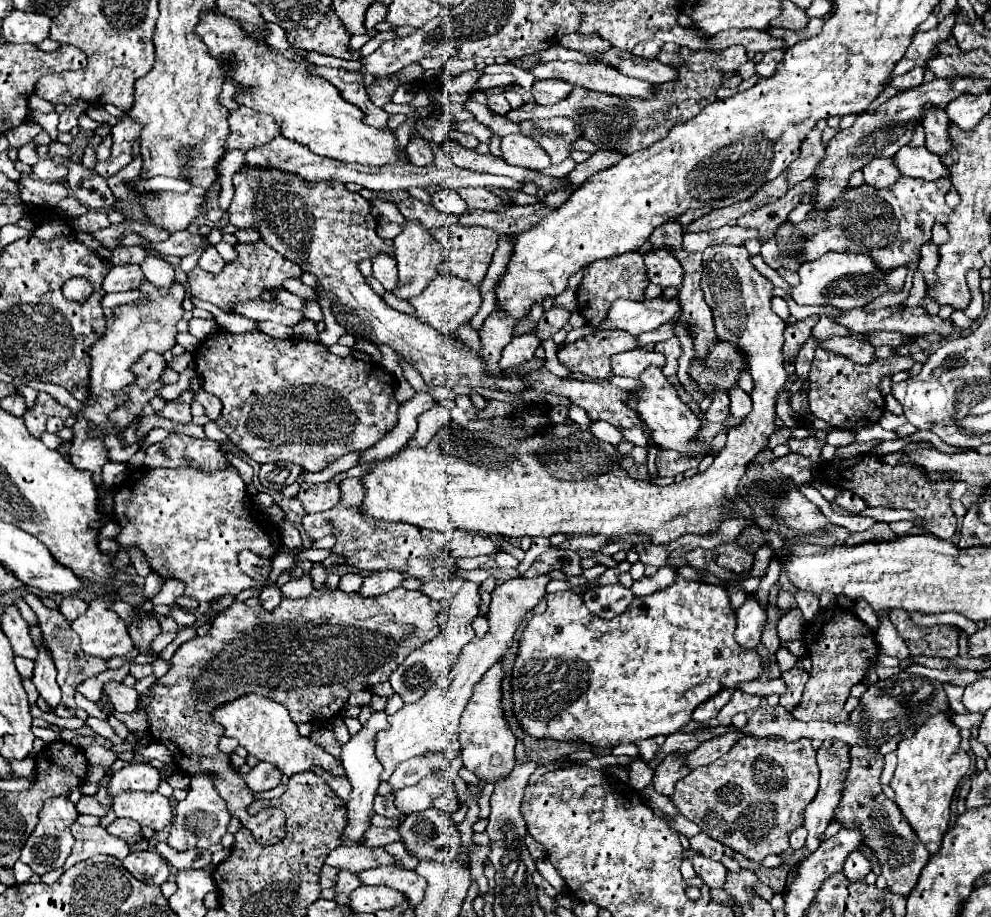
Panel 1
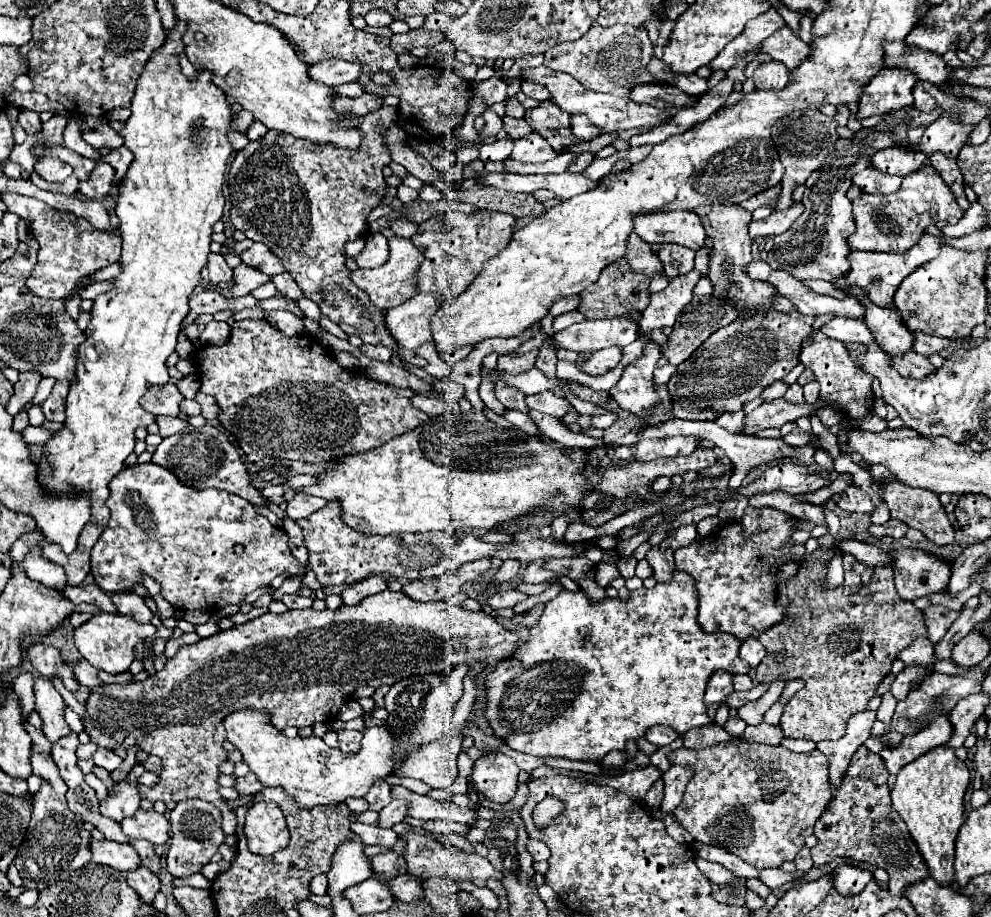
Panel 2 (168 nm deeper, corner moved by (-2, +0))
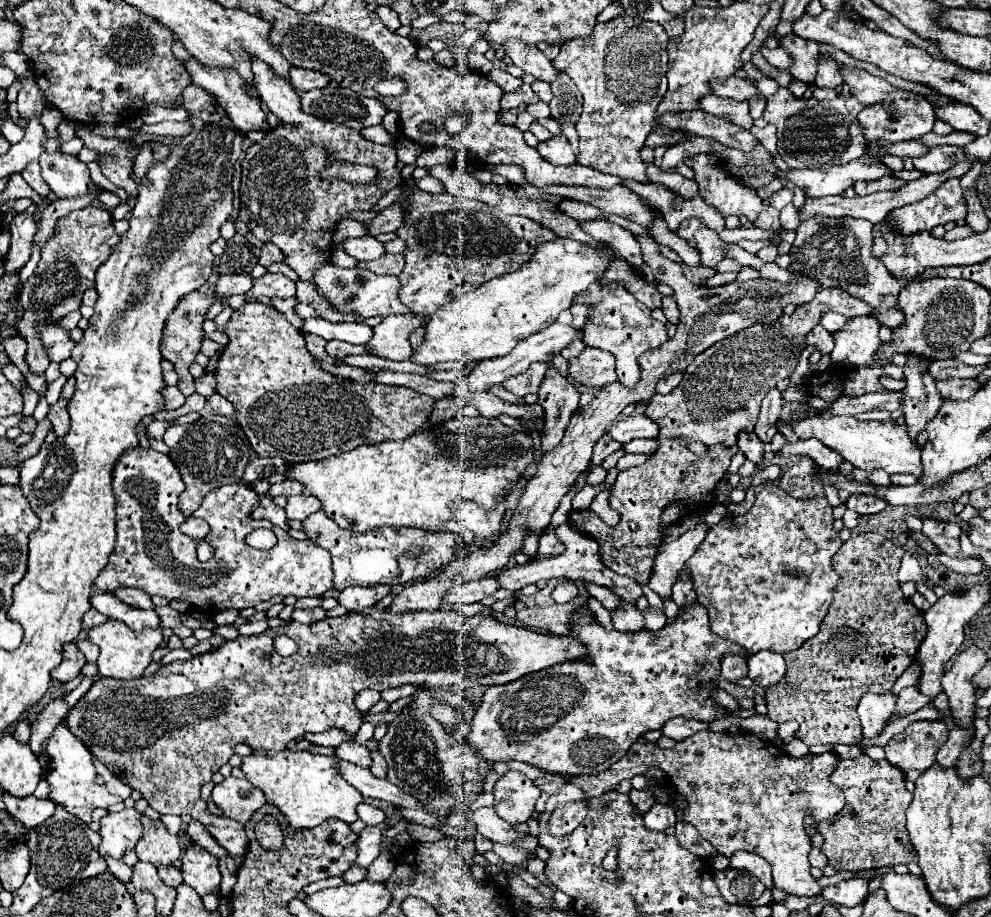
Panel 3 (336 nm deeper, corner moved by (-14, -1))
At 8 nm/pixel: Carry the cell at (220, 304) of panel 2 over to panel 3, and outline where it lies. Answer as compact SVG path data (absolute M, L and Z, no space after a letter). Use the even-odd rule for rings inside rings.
M200 291L188 293L188 297L180 299L180 305L176 305L176 309L172 311L172 317L168 317L168 321L164 323L164 337L162 337L160 353L164 359L168 359L174 365L174 371L180 377L176 387L180 389L180 393L186 393L186 397L196 391L194 389L194 377L188 373L188 367L194 363L194 359L200 351L200 345L204 339L204 331L202 331L204 315L212 303L214 303L214 297L210 297L210 295L204 295Z

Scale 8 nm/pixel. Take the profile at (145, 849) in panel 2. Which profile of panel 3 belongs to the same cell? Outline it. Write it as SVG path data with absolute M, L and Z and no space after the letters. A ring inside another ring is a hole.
M160 867L158 869L158 875L160 875L160 879L166 883L166 885L170 885L170 887L178 887L180 883L182 883L182 873L180 873L180 869L176 869L176 867Z

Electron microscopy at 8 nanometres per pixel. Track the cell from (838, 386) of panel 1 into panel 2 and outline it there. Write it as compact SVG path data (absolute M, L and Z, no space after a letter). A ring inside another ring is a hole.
M814 330L802 344L800 362L810 368L820 382L820 398L824 404L836 404L836 412L840 412L848 420L866 418L874 412L874 392L872 392L872 376L864 370L856 368L848 356L848 350L838 340L828 340L824 332Z

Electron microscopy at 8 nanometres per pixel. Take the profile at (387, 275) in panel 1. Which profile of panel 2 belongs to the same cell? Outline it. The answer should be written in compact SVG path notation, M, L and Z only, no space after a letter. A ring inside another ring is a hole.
M380 232L370 234L366 238L366 248L356 258L358 268L378 268L380 264L386 264L386 260L388 260L388 240Z

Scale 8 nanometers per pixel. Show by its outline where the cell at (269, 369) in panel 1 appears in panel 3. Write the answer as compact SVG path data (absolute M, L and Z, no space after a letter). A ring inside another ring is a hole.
M288 321L286 323L276 323L276 325L232 325L230 323L230 325L226 325L224 333L230 337L230 343L222 351L218 367L216 367L216 373L214 373L216 381L218 381L216 393L226 397L236 407L236 421L242 427L242 431L246 433L252 449L260 457L282 457L288 463L320 461L320 459L350 451L350 449L354 449L358 445L376 445L376 443L382 443L382 441L388 441L388 439L406 439L406 437L414 435L418 429L426 427L426 421L428 421L428 415L430 415L432 403L434 403L432 397L416 393L416 391L412 391L408 387L394 387L394 385L380 385L380 383L356 383L356 381L350 381L350 379L334 377L332 373L328 373L328 371L324 371L324 369L320 369L320 367L316 367L312 363L312 355L306 351L306 343L304 343L302 333L296 331Z

